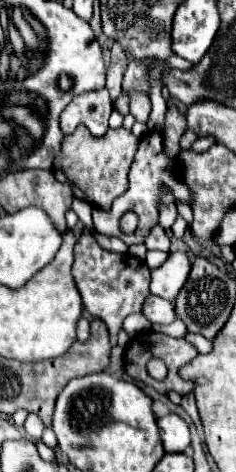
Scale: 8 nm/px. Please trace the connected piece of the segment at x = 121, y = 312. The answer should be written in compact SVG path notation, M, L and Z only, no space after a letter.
M88 228L82 230L76 244L78 246L74 250L72 276L74 276L78 292L82 296L84 308L94 318L100 318L102 322L106 322L106 326L110 330L110 342L112 342L112 346L116 346L116 336L122 328L124 318L134 312L140 312L142 302L148 296L150 268L146 266L146 262L138 260L132 254L116 254L116 252L108 252L108 250L100 248Z

